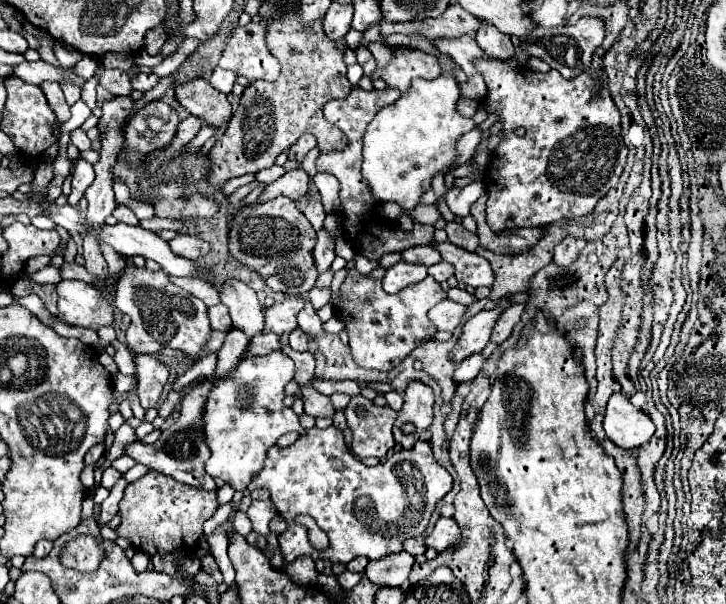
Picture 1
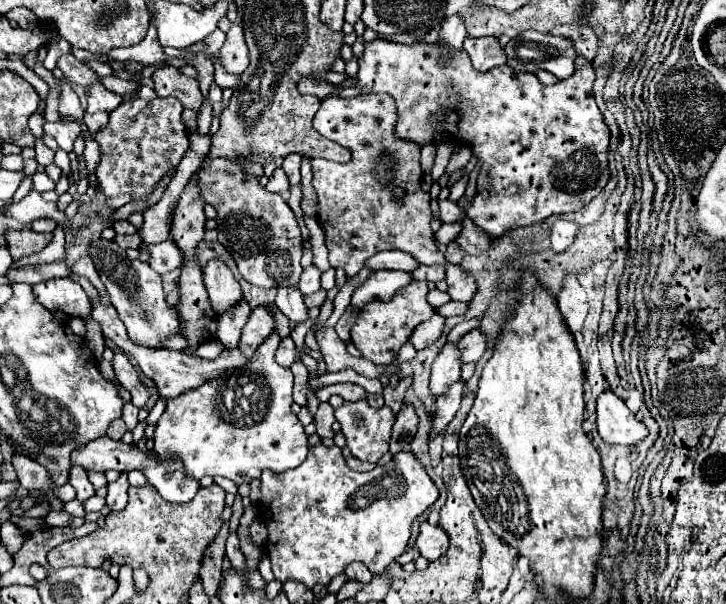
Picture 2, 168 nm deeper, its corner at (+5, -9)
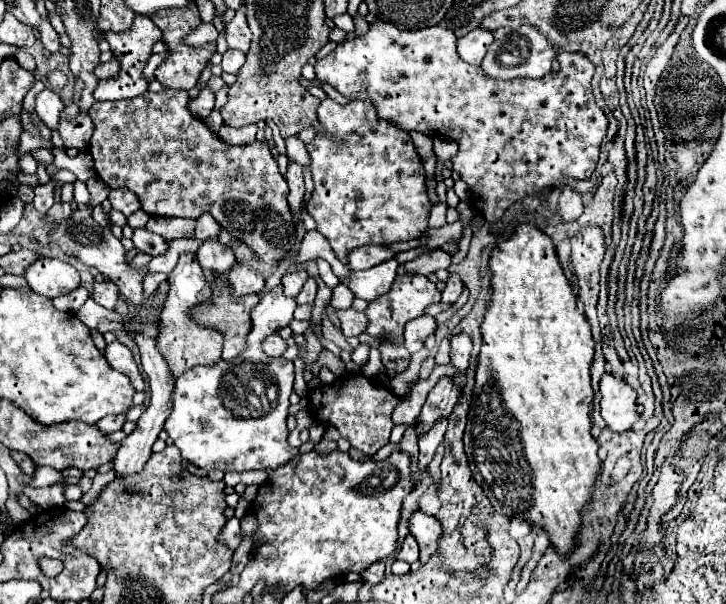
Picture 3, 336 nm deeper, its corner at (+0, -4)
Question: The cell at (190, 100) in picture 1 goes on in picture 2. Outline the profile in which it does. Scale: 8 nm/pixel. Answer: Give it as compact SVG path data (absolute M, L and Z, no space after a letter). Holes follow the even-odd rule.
M159 66L153 72L153 88L157 92L157 96L167 98L167 96L175 96L181 100L183 108L191 108L195 112L199 112L201 104L203 104L203 96L199 92L199 82L191 76L181 74L179 68L173 66Z

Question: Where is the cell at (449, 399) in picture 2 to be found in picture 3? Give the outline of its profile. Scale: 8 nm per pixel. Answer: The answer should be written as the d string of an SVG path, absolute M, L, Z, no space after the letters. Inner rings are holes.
M442 417L442 419L438 419L438 421L434 423L434 427L432 427L426 435L420 437L420 441L418 441L418 445L420 445L418 467L420 467L420 469L426 469L428 463L432 461L434 451L436 451L436 447L440 445L440 441L442 441L442 437L444 437L446 425L448 425L448 417Z

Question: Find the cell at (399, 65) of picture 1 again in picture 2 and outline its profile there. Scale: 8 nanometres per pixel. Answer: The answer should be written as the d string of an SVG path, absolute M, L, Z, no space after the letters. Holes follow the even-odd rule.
M391 40L365 42L365 50L359 56L359 72L353 76L359 92L387 92L397 104L397 138L413 142L417 132L449 130L449 116L455 116L451 126L455 136L463 136L463 142L473 150L479 162L475 180L475 196L467 206L467 218L481 226L491 236L501 236L511 228L529 226L549 218L551 214L565 214L581 210L593 200L609 180L607 148L609 128L595 104L591 86L595 70L589 60L577 56L577 70L567 80L553 86L543 86L535 74L515 72L509 66L497 66L489 72L477 72L471 68L469 56L463 50L455 50L447 44L427 44L417 40L413 44L399 44ZM449 52L449 60L441 62L441 56ZM429 114L445 118L441 126L435 126Z

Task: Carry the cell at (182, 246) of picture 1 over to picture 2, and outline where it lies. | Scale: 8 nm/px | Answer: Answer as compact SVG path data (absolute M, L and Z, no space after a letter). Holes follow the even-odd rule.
M171 238L159 244L147 244L147 252L149 252L149 266L159 274L171 272L181 266L181 252Z

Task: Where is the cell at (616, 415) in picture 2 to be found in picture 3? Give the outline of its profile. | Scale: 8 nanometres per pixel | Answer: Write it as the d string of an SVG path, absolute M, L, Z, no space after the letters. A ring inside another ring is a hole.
M606 373L600 381L600 393L602 393L600 401L602 417L608 423L608 427L614 433L630 431L634 423L640 419L636 391L624 381L618 381L614 375Z

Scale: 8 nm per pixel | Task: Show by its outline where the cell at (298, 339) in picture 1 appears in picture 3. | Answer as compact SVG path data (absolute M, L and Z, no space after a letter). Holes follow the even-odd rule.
M276 333L276 335L266 337L266 341L262 341L262 349L266 351L268 357L282 357L284 351L288 349L288 343Z

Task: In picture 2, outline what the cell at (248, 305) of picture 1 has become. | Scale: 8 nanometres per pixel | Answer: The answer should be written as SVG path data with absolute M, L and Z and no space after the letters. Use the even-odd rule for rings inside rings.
M221 260L207 262L207 266L203 268L203 280L209 292L211 306L215 308L217 314L235 306L243 298L239 282L233 278L233 272L229 270L229 266Z

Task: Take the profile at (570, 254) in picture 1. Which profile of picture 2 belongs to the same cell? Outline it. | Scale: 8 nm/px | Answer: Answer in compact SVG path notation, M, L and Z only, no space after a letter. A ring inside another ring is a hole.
M557 220L551 228L551 248L555 252L563 252L565 248L569 248L573 244L575 234L577 234L577 224L575 222Z

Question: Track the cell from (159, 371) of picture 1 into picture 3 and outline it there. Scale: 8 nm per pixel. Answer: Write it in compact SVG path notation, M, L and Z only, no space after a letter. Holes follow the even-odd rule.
M120 341L106 345L106 361L116 371L122 371L124 375L128 375L128 379L136 391L144 391L144 379L142 379L138 365L136 365L136 361L134 361L134 357L126 345L122 345Z

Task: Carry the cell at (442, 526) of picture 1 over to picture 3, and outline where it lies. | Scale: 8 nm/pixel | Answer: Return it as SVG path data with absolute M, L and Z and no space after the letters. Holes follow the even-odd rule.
M416 511L410 519L410 533L416 537L418 545L422 547L420 561L426 563L438 551L438 543L442 537L442 527L440 527L438 519L430 517L422 511Z

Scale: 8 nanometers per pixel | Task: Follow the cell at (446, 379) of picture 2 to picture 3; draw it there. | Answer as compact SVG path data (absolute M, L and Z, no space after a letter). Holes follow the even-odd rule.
M440 377L440 381L428 393L428 399L418 417L418 421L424 425L418 429L420 435L424 435L438 421L438 417L448 417L452 413L456 401L458 401L458 395L460 395L460 387L454 383L454 379Z

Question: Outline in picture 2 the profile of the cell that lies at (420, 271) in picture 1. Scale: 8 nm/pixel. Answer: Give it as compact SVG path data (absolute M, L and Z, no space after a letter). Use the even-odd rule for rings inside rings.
M377 270L371 272L369 278L353 292L351 304L355 308L363 308L367 302L371 300L389 300L393 298L393 294L409 284L413 278L409 272L397 272L397 270Z

